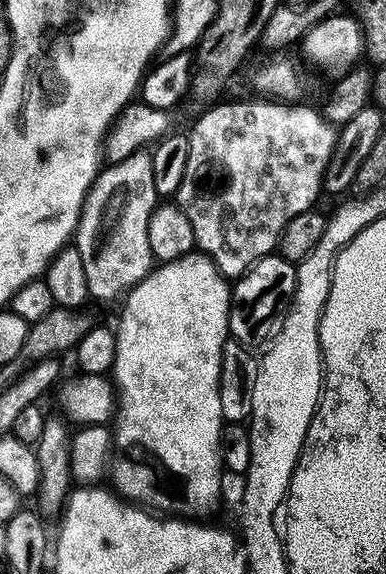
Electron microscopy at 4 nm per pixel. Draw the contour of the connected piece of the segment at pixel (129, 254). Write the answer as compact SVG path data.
M143 152L115 166L107 165L99 174L86 197L76 235L94 302L121 303L150 277L156 263L152 244L148 244L148 224L159 205L153 153Z

